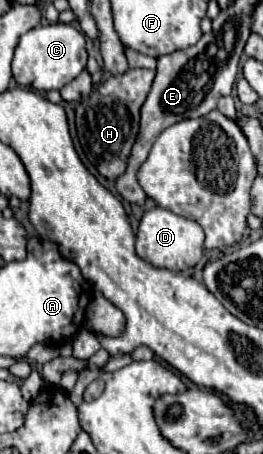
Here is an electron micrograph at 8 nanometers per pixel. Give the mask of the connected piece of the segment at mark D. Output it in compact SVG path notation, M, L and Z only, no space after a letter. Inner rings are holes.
M151 208L139 220L139 230L135 238L135 254L155 268L165 268L171 272L183 272L193 268L203 256L203 228L189 218L177 216L165 208Z

